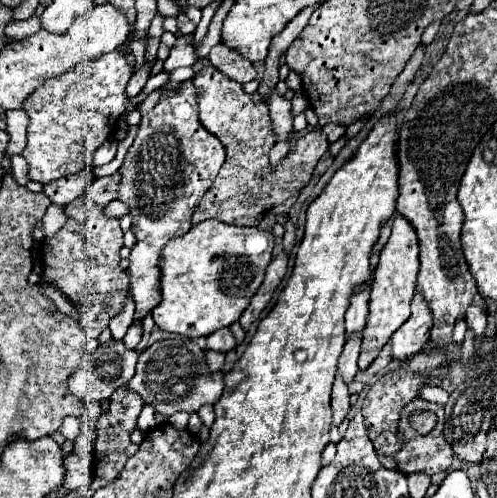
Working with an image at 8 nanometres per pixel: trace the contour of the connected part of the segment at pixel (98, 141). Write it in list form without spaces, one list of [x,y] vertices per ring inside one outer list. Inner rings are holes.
[[[110,52],[96,66],[70,70],[62,76],[46,80],[26,100],[24,110],[30,116],[28,144],[22,156],[28,162],[30,180],[48,184],[68,174],[76,174],[92,162],[92,154],[116,132],[118,116],[124,112],[124,88],[132,76],[132,68],[124,56]]]

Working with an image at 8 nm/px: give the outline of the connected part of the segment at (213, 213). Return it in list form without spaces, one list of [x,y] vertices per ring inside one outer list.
[[[206,66],[196,74],[194,86],[198,94],[200,122],[208,132],[218,136],[218,140],[226,148],[226,162],[222,164],[210,190],[202,196],[200,204],[196,206],[192,214],[192,224],[216,218],[236,226],[256,226],[264,212],[284,202],[310,182],[314,166],[328,150],[328,140],[320,130],[304,134],[290,152],[290,158],[284,158],[276,166],[276,170],[270,170],[268,152],[274,146],[274,138],[270,130],[266,102],[260,100],[258,106],[254,102],[254,96],[242,90],[242,84],[230,80],[212,66]]]

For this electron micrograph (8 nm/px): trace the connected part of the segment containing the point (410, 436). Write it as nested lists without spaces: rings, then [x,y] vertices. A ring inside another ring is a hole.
[[[420,398],[418,400],[412,400],[404,406],[404,412],[406,414],[412,414],[414,410],[432,410],[438,414],[438,422],[436,422],[436,430],[432,430],[430,434],[426,436],[420,436],[416,434],[410,426],[408,426],[408,416],[404,416],[402,420],[398,420],[398,432],[400,436],[406,440],[402,444],[402,448],[394,454],[394,460],[398,464],[398,470],[404,472],[404,474],[412,474],[412,472],[424,472],[428,476],[436,474],[436,472],[442,472],[442,470],[448,470],[452,460],[454,460],[454,454],[452,454],[452,448],[448,446],[448,442],[444,440],[442,436],[442,428],[444,428],[444,406],[438,406],[438,404],[428,404],[428,402],[422,402]]]

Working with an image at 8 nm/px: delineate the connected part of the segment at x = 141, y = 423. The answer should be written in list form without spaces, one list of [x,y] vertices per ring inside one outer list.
[[[144,406],[142,412],[140,412],[140,416],[138,416],[138,428],[146,434],[146,432],[150,432],[156,424],[158,424],[158,418],[156,418],[154,408],[152,408],[152,406]]]

